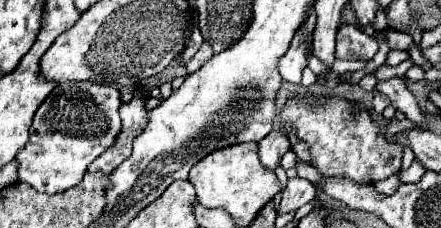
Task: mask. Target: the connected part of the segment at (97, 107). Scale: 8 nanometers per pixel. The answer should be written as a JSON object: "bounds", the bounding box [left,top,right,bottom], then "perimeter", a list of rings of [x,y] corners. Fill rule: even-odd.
{"bounds":[18,81,120,193],"perimeter":[[[66,81],[56,85],[50,97],[38,107],[30,141],[18,153],[18,181],[30,183],[40,193],[62,193],[78,185],[88,169],[88,165],[102,155],[110,145],[114,145],[120,133],[120,93],[112,85],[92,83],[92,81]]]}

